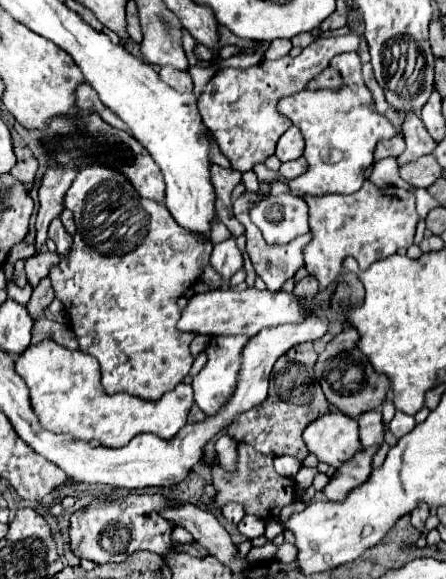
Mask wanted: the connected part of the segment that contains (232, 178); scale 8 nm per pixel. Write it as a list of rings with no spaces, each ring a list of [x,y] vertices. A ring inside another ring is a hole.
[[[217,164],[211,166],[211,182],[215,186],[217,192],[217,220],[223,222],[229,232],[237,238],[245,232],[245,226],[233,216],[233,208],[231,208],[231,194],[235,190],[235,186],[241,182],[241,174],[237,170],[225,170]]]

